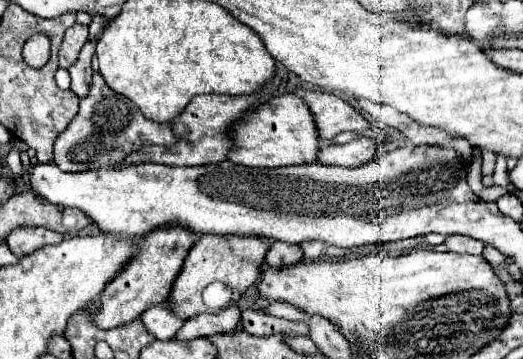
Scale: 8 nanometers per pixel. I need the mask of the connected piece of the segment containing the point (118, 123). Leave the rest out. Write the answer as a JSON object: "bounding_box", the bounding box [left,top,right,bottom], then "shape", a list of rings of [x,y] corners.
{"bounding_box":[55,72,177,172],"shape":[[[95,72],[87,98],[79,102],[77,116],[55,142],[55,164],[65,172],[85,172],[97,170],[101,166],[119,166],[127,154],[139,150],[145,144],[173,146],[175,142],[177,138],[171,132],[169,124],[147,120],[129,98],[113,92],[105,84],[105,78]]]}

